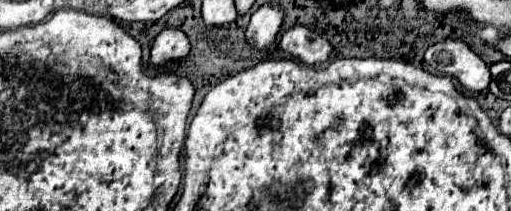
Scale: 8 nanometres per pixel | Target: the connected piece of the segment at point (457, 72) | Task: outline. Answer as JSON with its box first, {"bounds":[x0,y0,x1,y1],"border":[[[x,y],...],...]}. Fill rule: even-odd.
{"bounds":[424,39,490,91],"border":[[[448,39],[428,47],[424,63],[438,73],[456,77],[470,91],[482,91],[490,83],[490,67],[462,41]]]}

